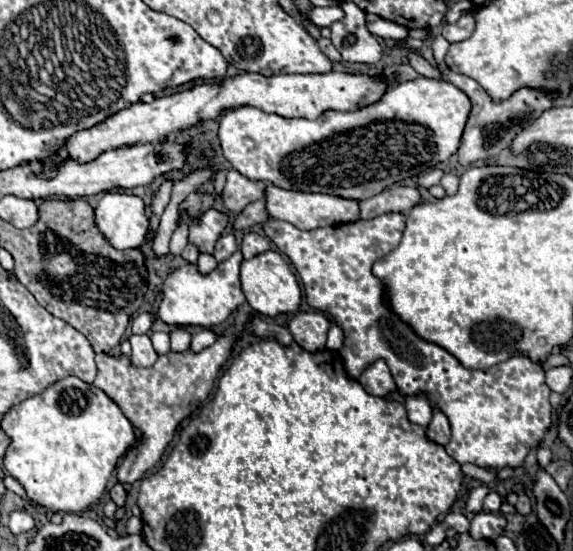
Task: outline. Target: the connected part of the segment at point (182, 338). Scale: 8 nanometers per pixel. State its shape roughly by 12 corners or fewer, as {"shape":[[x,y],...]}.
{"shape":[[184,329],[170,333],[172,351],[186,351],[190,347],[190,333]]}

